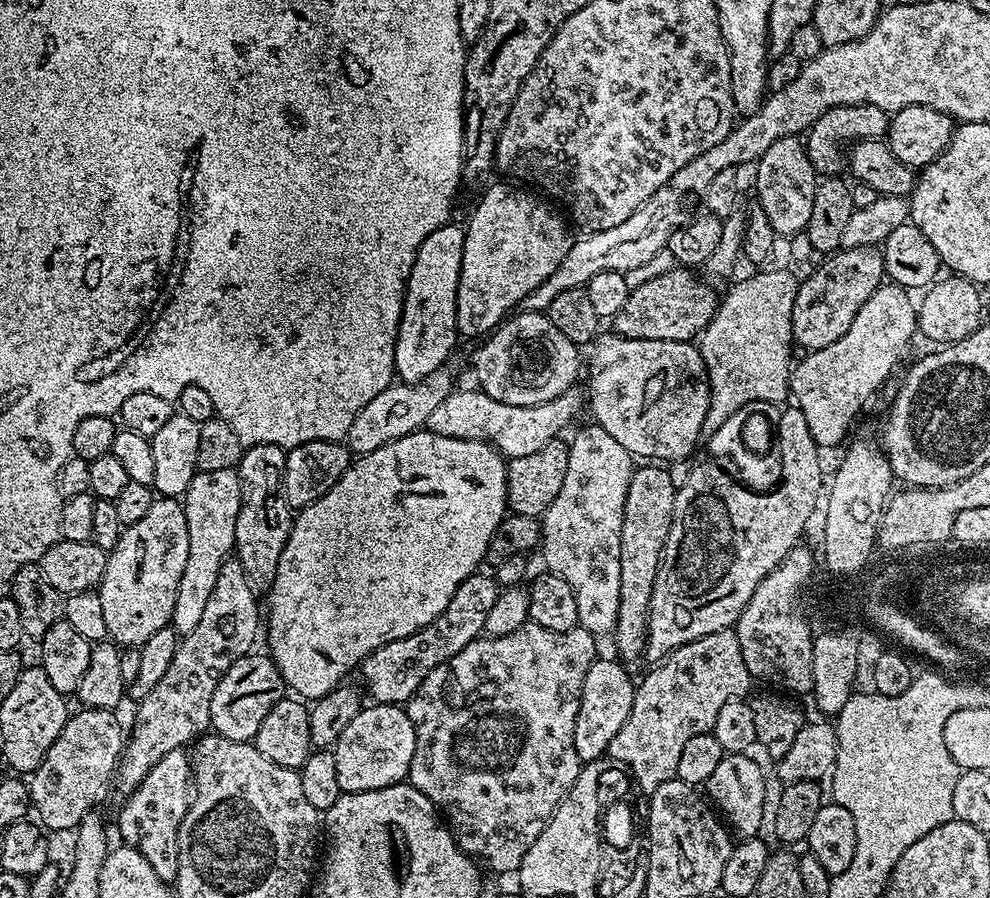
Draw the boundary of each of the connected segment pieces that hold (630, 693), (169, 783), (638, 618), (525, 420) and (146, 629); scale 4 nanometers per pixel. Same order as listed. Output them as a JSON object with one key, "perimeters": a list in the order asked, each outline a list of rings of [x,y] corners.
{"perimeters":[[[[597,658],[593,660],[590,670],[586,670],[586,682],[582,682],[578,718],[574,722],[574,750],[582,762],[599,760],[607,753],[610,741],[614,739],[614,734],[618,734],[618,730],[622,730],[622,722],[626,722],[626,718],[630,714],[630,706],[634,702],[636,693],[634,680],[628,677],[628,672],[624,669],[627,667],[619,659],[611,659]]],[[[183,748],[170,750],[166,758],[154,762],[151,770],[133,788],[136,789],[121,806],[120,817],[116,820],[120,836],[124,839],[121,841],[129,848],[136,848],[138,854],[154,866],[154,874],[158,874],[158,878],[165,882],[175,881],[178,874],[178,830],[194,791],[189,753]]],[[[644,462],[633,471],[626,490],[622,534],[620,535],[620,565],[622,578],[618,586],[618,620],[611,625],[612,640],[616,643],[615,655],[629,662],[644,651],[648,637],[648,611],[654,582],[658,574],[664,543],[670,534],[670,522],[678,507],[678,490],[670,478],[668,468],[656,462]]],[[[475,387],[453,390],[449,392],[438,407],[430,413],[426,428],[434,434],[442,434],[446,438],[462,438],[477,440],[490,444],[501,456],[508,460],[522,458],[526,454],[534,454],[538,450],[548,448],[551,440],[575,418],[586,404],[586,396],[579,387],[568,388],[558,398],[545,404],[534,406],[510,406],[506,402],[498,402],[485,392]]],[[[156,498],[153,499],[150,510],[146,510],[146,516],[139,519],[138,522],[127,525],[118,538],[118,546],[114,546],[114,550],[108,553],[108,561],[106,562],[106,570],[102,574],[98,585],[98,591],[102,598],[102,614],[106,617],[106,630],[109,637],[120,646],[139,646],[146,642],[146,638],[150,638],[150,634],[158,634],[158,630],[169,627],[172,619],[172,611],[174,610],[174,598],[178,590],[178,582],[182,578],[182,570],[186,570],[186,554],[190,554],[190,534],[186,530],[186,514],[184,513],[183,503],[176,498]]]]}

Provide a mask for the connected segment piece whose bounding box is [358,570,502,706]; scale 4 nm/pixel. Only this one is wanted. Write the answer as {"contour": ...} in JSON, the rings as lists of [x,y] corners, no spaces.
{"contour":[[[477,570],[463,580],[458,590],[454,590],[454,598],[450,598],[446,610],[442,610],[434,622],[422,626],[406,638],[386,642],[363,660],[358,672],[368,679],[368,692],[375,703],[407,705],[434,666],[454,658],[458,650],[470,646],[470,642],[484,632],[486,614],[490,614],[490,606],[494,606],[502,588],[496,583],[495,575],[483,576],[482,573]]]}

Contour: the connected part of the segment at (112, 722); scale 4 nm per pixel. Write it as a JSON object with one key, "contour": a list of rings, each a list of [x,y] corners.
{"contour":[[[88,707],[79,711],[69,715],[62,734],[54,738],[54,746],[30,776],[31,807],[40,815],[39,823],[56,832],[75,829],[80,819],[97,807],[96,799],[103,794],[126,748],[126,732],[120,729],[115,711]]]}

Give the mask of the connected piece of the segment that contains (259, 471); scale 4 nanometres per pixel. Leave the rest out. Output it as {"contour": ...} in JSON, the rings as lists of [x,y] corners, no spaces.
{"contour":[[[249,444],[234,469],[240,480],[240,509],[238,522],[234,526],[234,556],[240,561],[242,570],[249,574],[271,574],[278,570],[278,558],[282,556],[286,538],[292,529],[294,512],[284,501],[285,455],[285,449],[273,444]]]}

